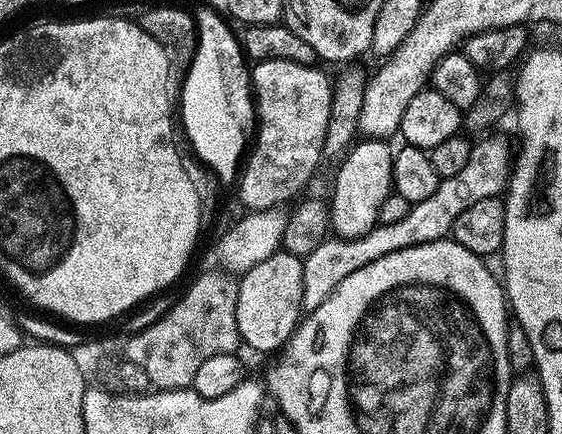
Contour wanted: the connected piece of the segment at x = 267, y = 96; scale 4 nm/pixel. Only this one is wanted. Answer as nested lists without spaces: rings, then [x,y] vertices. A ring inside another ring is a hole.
[[[265,60],[250,67],[257,99],[257,133],[237,178],[239,198],[248,211],[274,210],[290,198],[298,199],[315,177],[325,144],[333,91],[332,80],[319,69],[318,65],[293,64],[289,60]]]

